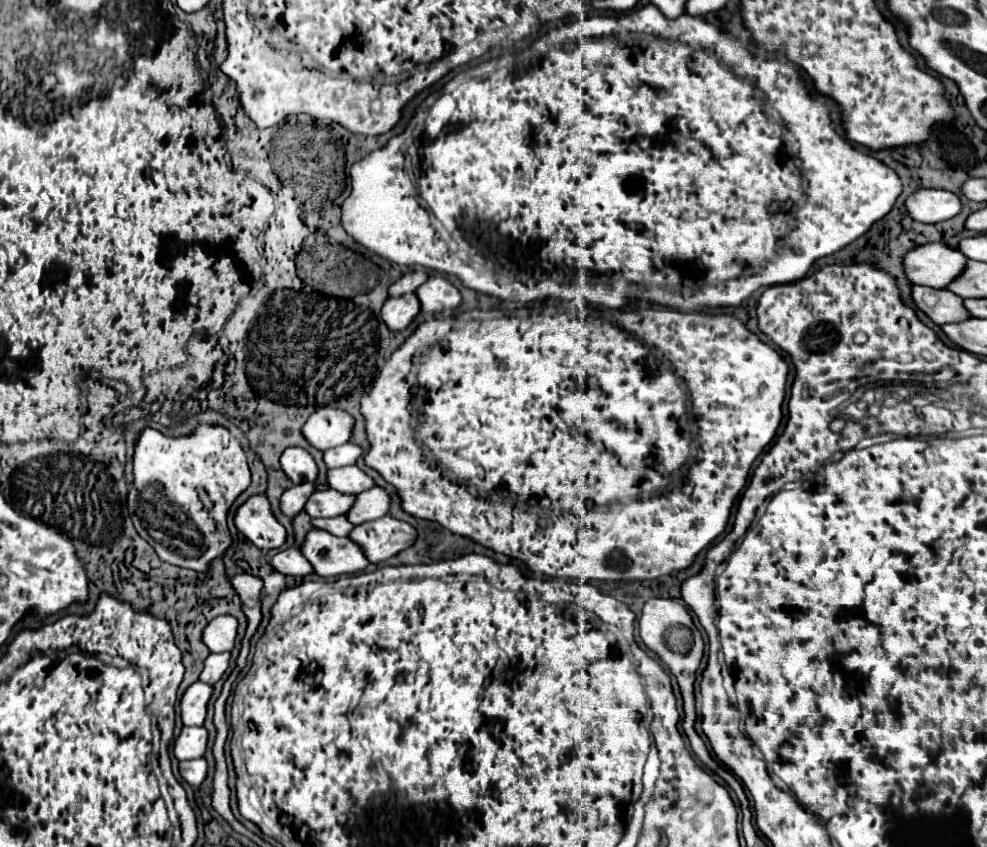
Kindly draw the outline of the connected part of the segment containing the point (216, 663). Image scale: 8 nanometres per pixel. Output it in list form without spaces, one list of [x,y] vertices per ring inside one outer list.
[[[228,652],[210,654],[204,660],[204,670],[200,674],[200,682],[206,682],[206,684],[218,682],[222,678],[222,674],[226,672],[226,668],[228,668],[228,660],[230,660],[230,654]]]

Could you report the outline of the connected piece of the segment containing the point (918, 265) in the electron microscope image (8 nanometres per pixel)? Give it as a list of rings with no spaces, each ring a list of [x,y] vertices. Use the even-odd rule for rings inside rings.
[[[924,244],[918,246],[918,250],[910,250],[904,260],[904,274],[912,284],[920,284],[920,286],[930,286],[930,288],[946,288],[962,270],[964,270],[964,262],[968,258],[964,258],[964,254],[960,254],[958,250],[946,246],[946,244]]]

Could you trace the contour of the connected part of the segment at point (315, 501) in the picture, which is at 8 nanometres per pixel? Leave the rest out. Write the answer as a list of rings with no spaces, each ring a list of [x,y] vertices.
[[[324,490],[324,492],[314,492],[304,504],[304,510],[310,518],[334,518],[334,516],[346,514],[352,504],[354,504],[352,494]]]

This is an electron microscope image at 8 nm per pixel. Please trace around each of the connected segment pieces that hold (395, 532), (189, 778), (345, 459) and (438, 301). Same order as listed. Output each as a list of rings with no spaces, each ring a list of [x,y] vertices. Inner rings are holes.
[[[384,516],[354,526],[348,538],[352,538],[352,542],[358,546],[364,546],[364,554],[368,554],[368,560],[372,564],[380,564],[412,546],[416,540],[416,530],[402,520]]]
[[[204,758],[180,762],[178,768],[180,768],[180,776],[194,788],[198,788],[206,778],[206,760]]]
[[[348,442],[348,444],[336,446],[332,450],[326,450],[324,452],[324,464],[326,464],[326,468],[340,468],[340,466],[354,464],[360,456],[362,456],[362,448]]]
[[[430,274],[428,282],[424,282],[420,290],[416,290],[416,296],[420,300],[420,310],[426,314],[452,312],[462,300],[458,288],[440,274]]]

